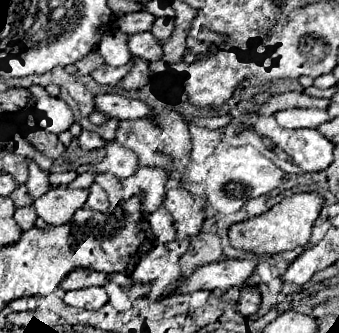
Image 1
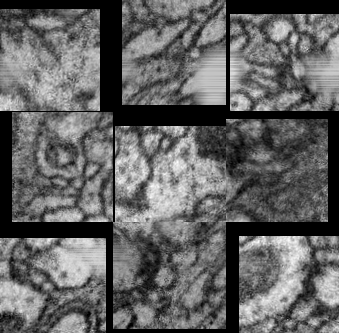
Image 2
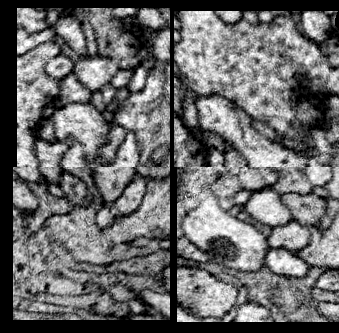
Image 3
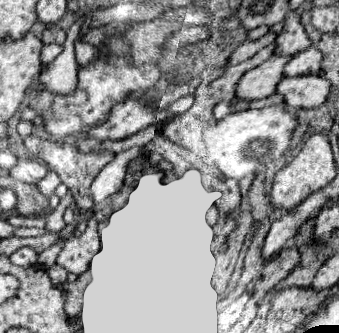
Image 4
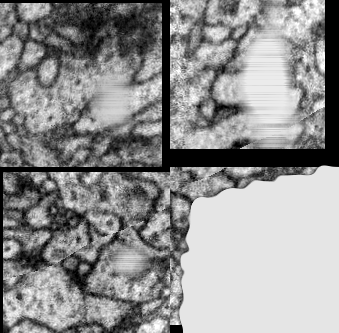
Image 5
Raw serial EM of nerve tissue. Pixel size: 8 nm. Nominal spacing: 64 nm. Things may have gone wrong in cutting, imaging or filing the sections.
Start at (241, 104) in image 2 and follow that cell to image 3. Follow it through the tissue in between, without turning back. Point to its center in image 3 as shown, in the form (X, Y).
(58, 68)

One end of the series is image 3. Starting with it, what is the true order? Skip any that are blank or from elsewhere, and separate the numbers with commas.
3, 5, 4, 2, 1

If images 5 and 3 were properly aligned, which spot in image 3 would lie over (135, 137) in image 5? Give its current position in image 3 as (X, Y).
(204, 159)

